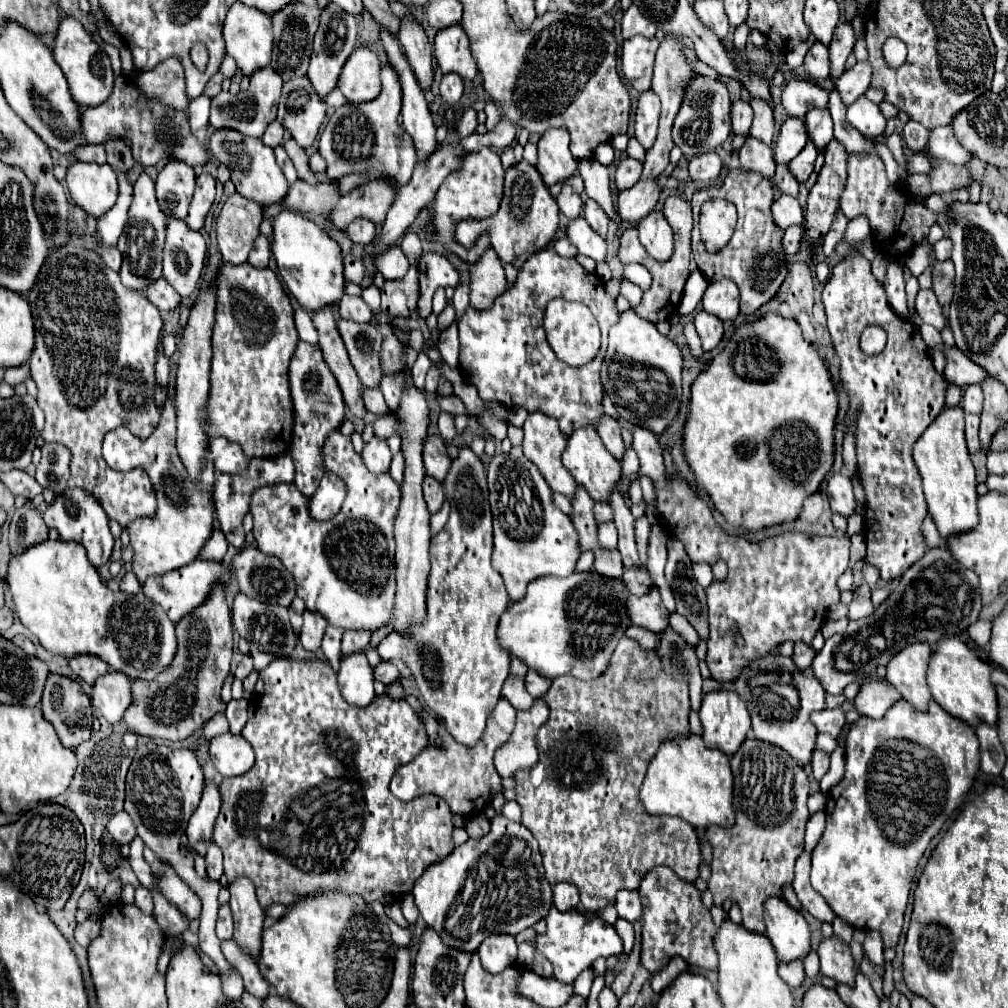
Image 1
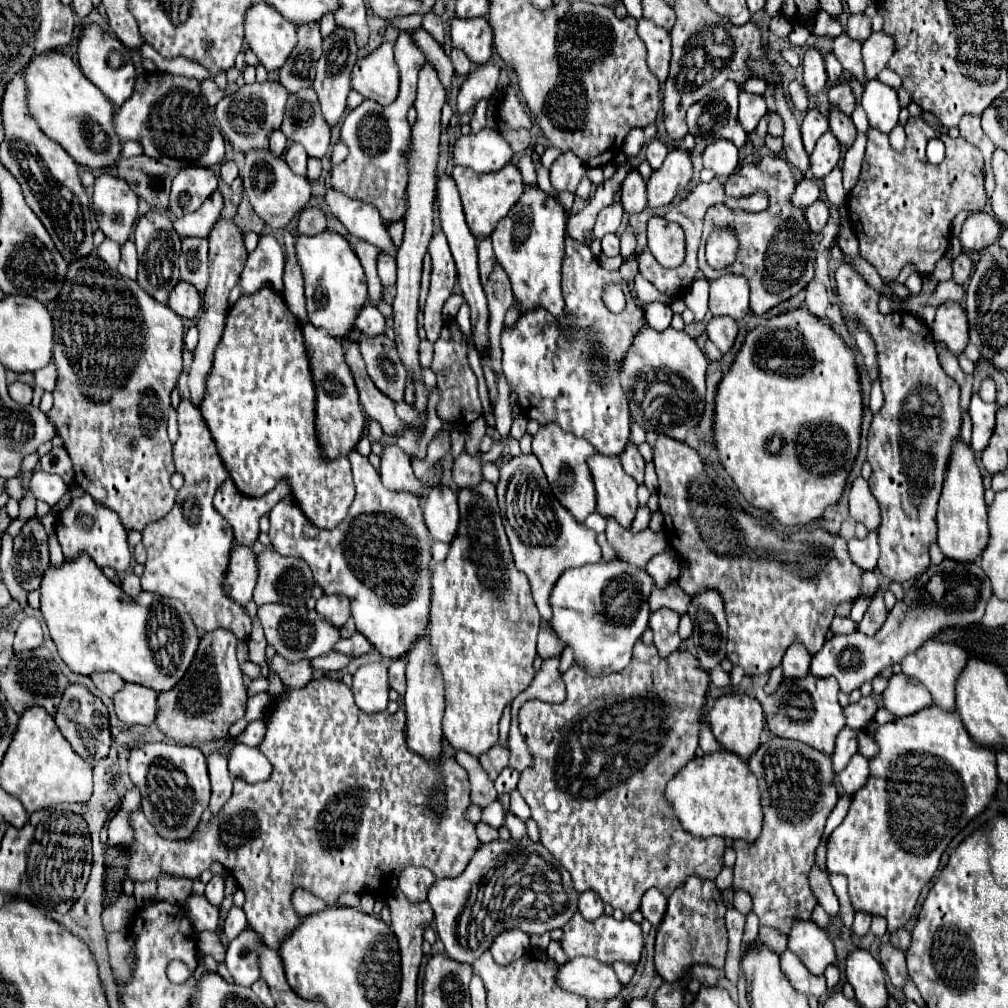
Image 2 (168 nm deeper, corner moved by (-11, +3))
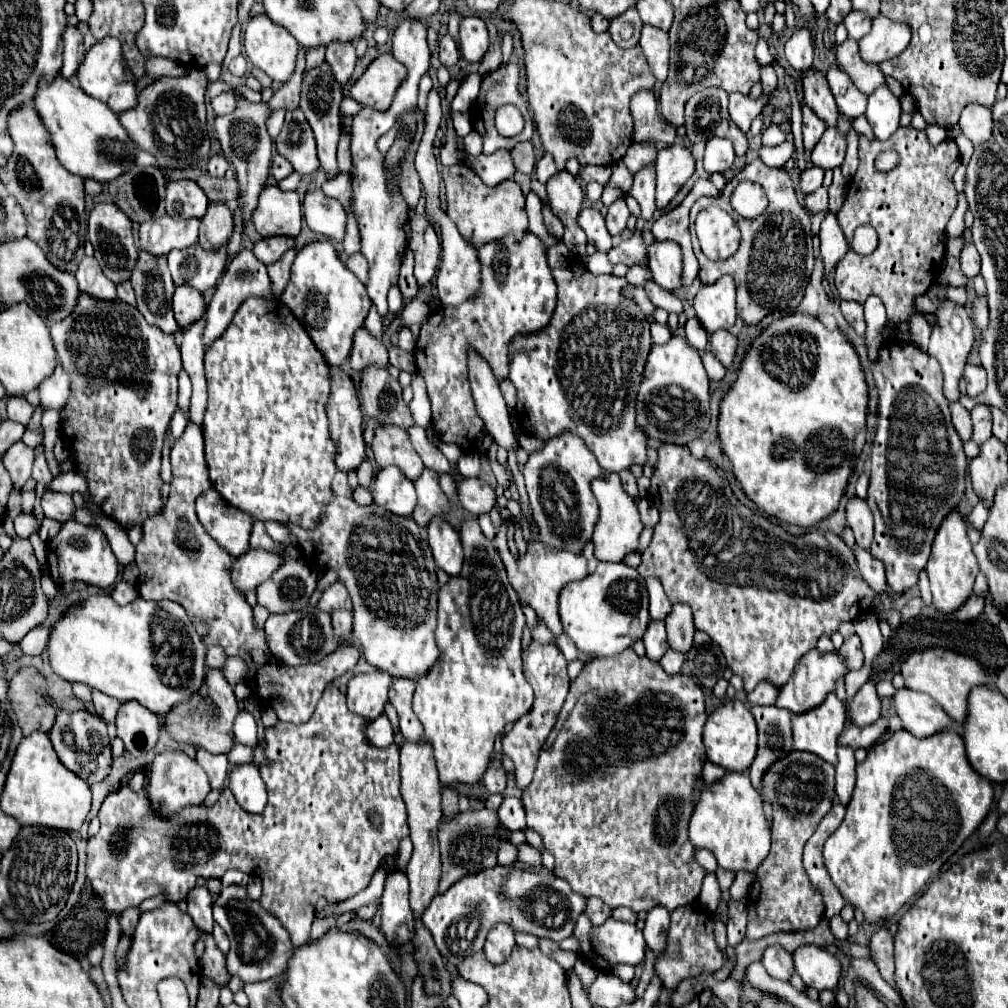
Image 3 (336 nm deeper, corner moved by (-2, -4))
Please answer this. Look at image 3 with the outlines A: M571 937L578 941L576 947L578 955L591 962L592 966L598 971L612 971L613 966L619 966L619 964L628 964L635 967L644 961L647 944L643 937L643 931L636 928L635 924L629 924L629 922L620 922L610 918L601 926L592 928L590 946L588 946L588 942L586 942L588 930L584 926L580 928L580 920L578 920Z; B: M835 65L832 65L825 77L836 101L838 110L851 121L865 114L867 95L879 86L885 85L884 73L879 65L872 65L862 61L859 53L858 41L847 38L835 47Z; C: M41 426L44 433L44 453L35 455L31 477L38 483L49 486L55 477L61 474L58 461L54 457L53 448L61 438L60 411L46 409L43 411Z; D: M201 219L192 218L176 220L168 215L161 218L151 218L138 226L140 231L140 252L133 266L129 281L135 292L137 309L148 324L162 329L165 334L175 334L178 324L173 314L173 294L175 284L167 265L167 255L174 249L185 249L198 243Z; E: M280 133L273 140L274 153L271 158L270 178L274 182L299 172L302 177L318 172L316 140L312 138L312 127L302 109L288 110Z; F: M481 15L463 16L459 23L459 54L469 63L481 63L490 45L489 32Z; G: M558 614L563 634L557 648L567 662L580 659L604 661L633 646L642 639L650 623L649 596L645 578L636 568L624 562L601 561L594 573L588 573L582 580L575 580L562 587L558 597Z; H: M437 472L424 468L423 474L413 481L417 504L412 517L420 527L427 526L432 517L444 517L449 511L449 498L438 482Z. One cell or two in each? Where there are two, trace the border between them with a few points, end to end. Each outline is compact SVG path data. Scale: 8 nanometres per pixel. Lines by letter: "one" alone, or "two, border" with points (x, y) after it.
A: one
B: two, border (834, 65), (839, 67), (853, 85), (866, 95)
C: two, border (44, 453), (43, 456), (47, 462), (47, 467), (54, 477)
D: two, border (140, 249), (147, 250), (154, 256), (166, 257)
E: two, border (274, 152), (276, 151), (283, 155), (295, 171)
F: one
G: two, border (563, 634), (575, 646), (589, 658)
H: one

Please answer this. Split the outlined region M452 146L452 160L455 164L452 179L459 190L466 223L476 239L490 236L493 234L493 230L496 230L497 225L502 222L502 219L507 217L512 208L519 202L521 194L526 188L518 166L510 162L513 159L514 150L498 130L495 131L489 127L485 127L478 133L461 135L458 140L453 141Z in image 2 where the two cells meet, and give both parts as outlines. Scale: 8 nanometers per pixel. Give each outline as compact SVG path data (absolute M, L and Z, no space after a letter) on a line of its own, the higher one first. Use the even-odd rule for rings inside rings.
M485 127L478 133L461 135L452 143L452 160L477 174L498 172L513 159L514 150L500 132Z
M511 162L500 171L489 174L477 174L470 167L462 165L453 167L452 172L452 179L459 190L466 223L476 239L493 234L497 225L519 202L526 188L518 166Z

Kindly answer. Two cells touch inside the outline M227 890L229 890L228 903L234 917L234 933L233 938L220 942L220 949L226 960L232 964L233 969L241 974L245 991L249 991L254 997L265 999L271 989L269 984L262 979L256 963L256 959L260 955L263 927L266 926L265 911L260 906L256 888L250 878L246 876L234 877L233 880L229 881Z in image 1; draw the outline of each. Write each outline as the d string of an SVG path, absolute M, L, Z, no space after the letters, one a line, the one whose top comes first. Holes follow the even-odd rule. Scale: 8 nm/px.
M246 876L234 877L227 885L229 906L234 917L233 938L256 960L260 955L265 927L265 911L260 906L256 888Z
M234 938L222 940L220 943L220 949L226 960L241 974L245 991L249 991L254 997L265 999L271 989L262 979L256 960Z

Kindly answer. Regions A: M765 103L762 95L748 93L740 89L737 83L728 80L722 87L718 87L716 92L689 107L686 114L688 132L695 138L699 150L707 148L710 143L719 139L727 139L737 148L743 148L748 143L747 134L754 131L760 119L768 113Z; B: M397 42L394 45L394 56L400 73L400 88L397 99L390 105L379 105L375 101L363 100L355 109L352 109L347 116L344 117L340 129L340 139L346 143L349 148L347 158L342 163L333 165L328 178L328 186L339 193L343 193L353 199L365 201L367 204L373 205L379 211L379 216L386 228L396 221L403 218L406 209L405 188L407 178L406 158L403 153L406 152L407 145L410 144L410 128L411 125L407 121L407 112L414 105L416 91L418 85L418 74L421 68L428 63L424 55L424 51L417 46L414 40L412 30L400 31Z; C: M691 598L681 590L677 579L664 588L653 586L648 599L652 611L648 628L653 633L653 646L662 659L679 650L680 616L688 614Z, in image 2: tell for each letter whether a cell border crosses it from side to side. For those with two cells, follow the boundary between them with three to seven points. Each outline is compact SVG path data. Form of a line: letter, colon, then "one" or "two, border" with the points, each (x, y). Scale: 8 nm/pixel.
A: two, border (741, 89), (737, 96), (737, 117), (747, 133)
B: one
C: two, border (652, 612), (662, 607), (668, 607), (680, 615)

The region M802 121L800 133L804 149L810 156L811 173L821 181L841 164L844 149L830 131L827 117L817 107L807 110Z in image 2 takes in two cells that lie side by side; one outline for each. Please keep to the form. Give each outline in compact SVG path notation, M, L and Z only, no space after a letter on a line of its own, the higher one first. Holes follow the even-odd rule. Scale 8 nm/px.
M814 107L806 111L806 115L802 119L800 125L800 133L802 136L802 143L807 154L810 156L815 150L817 140L824 135L827 130L830 130L829 121L821 111Z
M827 130L817 140L815 150L810 155L810 168L813 176L821 181L832 169L841 164L843 146L839 144L836 135Z

